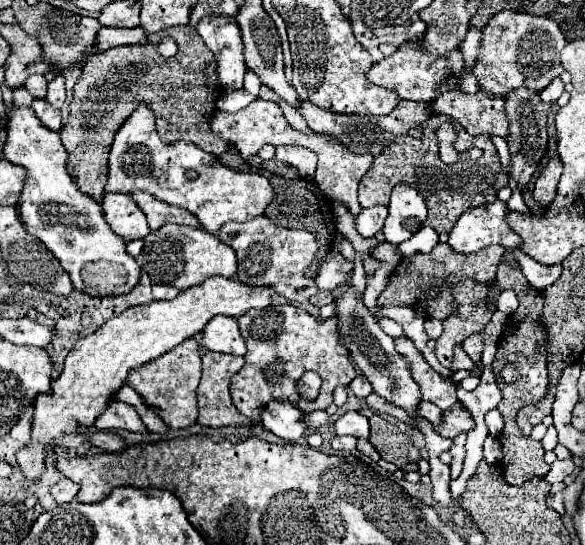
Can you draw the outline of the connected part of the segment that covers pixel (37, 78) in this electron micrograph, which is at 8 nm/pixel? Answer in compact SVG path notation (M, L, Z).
M32 75L26 79L24 87L30 91L32 97L46 97L46 91L48 91L48 81L44 75Z

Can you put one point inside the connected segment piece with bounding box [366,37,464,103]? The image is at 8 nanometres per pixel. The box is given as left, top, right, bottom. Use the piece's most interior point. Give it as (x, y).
(414, 75)

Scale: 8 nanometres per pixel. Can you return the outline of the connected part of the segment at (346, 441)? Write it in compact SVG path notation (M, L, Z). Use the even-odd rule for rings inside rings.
M334 437L332 439L332 449L336 451L354 451L356 449L356 437Z

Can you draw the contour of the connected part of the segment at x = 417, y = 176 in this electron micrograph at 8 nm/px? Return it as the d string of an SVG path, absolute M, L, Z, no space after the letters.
M432 115L424 125L420 125L422 131L422 137L420 139L414 139L412 135L398 135L396 141L388 143L380 157L374 159L370 171L362 177L360 181L360 189L358 189L358 201L362 207L372 207L372 205L388 205L388 197L390 197L390 191L396 183L408 183L412 185L414 189L420 189L422 197L428 201L428 219L426 219L426 225L430 225L436 233L450 233L450 229L456 225L458 217L466 211L466 209L472 209L472 207L480 207L488 201L494 201L498 191L502 187L508 185L508 175L504 173L502 165L500 165L500 157L496 153L496 147L494 143L490 141L488 135L470 135L468 131L464 131L460 125L456 125L456 131L458 131L458 139L454 143L454 149L458 153L464 153L472 147L480 147L482 149L482 157L478 161L456 161L454 165L444 165L440 161L440 153L438 153L438 139L436 139L436 129L444 123L444 121L450 121L448 115Z

